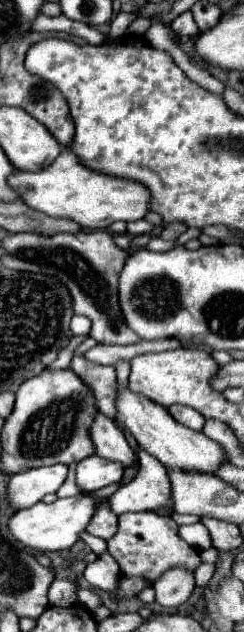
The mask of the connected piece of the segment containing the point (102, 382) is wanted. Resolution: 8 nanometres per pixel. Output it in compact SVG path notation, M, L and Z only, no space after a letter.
M76 355L72 359L70 369L92 389L96 401L98 401L98 411L108 415L114 421L114 395L116 395L116 371L114 367L108 365L98 365L88 361L84 355Z

